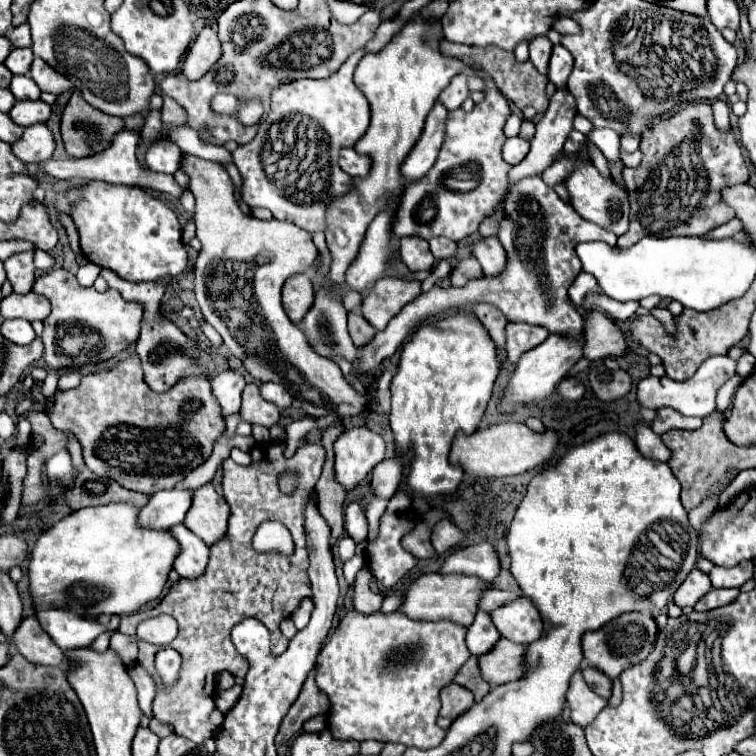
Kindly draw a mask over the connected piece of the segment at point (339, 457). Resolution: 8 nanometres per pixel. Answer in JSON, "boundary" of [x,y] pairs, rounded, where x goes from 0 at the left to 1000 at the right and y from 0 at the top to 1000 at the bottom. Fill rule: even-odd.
{"boundary":[[[487,566],[455,569],[442,585],[442,627],[458,651],[468,648],[487,624],[508,608],[508,582]]]}

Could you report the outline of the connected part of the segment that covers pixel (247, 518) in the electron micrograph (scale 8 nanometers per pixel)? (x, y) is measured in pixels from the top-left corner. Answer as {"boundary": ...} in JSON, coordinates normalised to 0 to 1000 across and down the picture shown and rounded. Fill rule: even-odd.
{"boundary":[[[352,585],[339,587],[331,603],[331,616],[317,616],[310,608],[296,608],[294,614],[296,661],[304,667],[302,704],[283,725],[278,725],[278,746],[272,749],[270,762],[262,767],[235,767],[228,772],[222,786],[204,807],[161,815],[161,839],[169,841],[180,841],[180,828],[193,817],[204,817],[209,812],[225,812],[233,817],[235,841],[225,854],[230,854],[230,860],[241,868],[241,884],[230,910],[220,910],[204,886],[204,868],[214,854],[201,854],[190,847],[183,847],[183,878],[196,886],[209,907],[209,918],[204,923],[204,947],[212,955],[228,958],[233,971],[254,979],[257,984],[270,984],[275,976],[286,974],[286,960],[278,960],[278,944],[286,937],[280,926],[286,915],[286,894],[299,886],[310,896],[323,897],[328,889],[328,873],[317,868],[307,852],[307,831],[323,817],[344,820],[357,833],[357,862],[370,868],[381,857],[384,847],[373,841],[368,825],[413,786],[402,706],[405,661],[399,661],[399,651],[418,640],[429,614],[429,593],[421,587],[405,587],[402,593],[394,593],[386,606],[378,606],[376,593],[368,593],[362,585]],[[378,622],[394,627],[394,648],[386,653],[376,653],[368,646],[368,635]],[[352,688],[373,690],[384,701],[389,720],[394,720],[394,733],[341,733],[333,725],[333,709],[339,706],[344,690]]]}

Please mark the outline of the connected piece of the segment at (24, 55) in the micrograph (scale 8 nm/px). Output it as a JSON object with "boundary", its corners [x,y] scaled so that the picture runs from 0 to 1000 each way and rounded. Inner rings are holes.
{"boundary":[[[26,63],[26,66],[16,66],[13,74],[8,77],[8,87],[16,98],[37,98],[37,90],[45,79],[45,71],[42,71],[42,63]]]}

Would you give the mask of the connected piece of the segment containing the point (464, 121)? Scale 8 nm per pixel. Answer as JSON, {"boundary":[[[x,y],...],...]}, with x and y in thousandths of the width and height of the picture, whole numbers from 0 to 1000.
{"boundary":[[[608,77],[619,90],[627,93],[632,103],[640,106],[640,132],[635,138],[627,138],[624,148],[614,148],[611,143],[603,143],[593,151],[590,159],[590,185],[582,198],[582,206],[577,217],[563,230],[566,235],[566,257],[558,262],[556,270],[532,270],[526,278],[526,288],[521,296],[521,312],[553,312],[561,317],[569,317],[574,312],[590,312],[601,320],[619,315],[632,307],[632,299],[643,286],[653,280],[653,275],[661,270],[664,259],[669,257],[672,243],[672,228],[675,217],[664,209],[664,193],[667,193],[667,164],[672,153],[677,151],[675,135],[664,122],[656,116],[656,111],[648,106],[638,90],[624,82],[622,77]]]}

